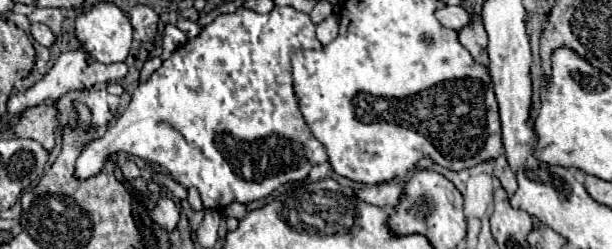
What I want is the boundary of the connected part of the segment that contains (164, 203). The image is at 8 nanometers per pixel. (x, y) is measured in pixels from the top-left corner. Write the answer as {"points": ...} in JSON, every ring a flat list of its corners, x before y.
{"points":[[161,198,161,200,157,202,157,206,153,208,153,212,151,212,151,218,153,218,153,222,157,222,161,228,165,228,165,230,171,232,171,230,177,226,177,222,179,222,179,210,177,210,177,206,173,204,171,198]]}

